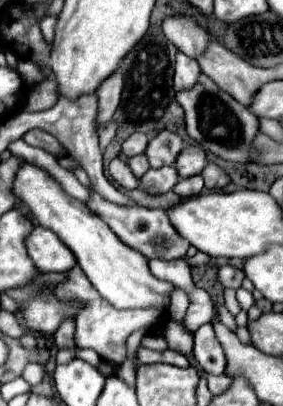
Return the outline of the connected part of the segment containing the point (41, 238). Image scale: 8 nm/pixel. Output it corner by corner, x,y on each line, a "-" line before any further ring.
34,225
32,233
26,237
26,249
34,267
42,273
46,271
66,273
76,265
72,251
58,239
58,235
38,225

